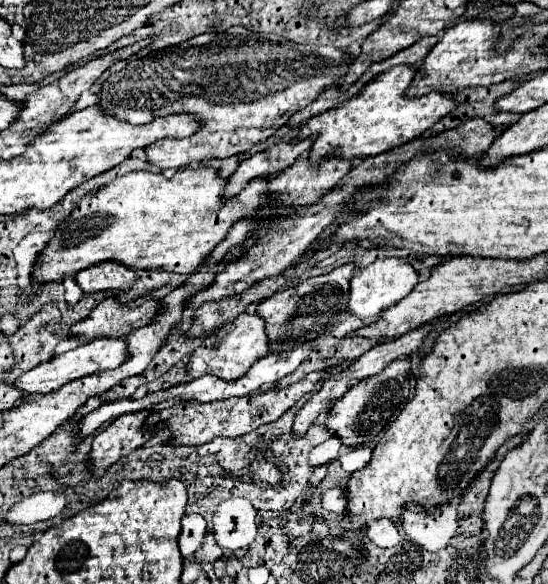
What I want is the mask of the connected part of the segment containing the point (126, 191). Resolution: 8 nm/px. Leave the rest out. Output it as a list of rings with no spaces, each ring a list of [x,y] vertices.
[[[185,167],[171,179],[149,171],[133,171],[117,177],[113,183],[83,197],[71,215],[61,221],[39,253],[31,277],[37,283],[63,281],[103,261],[123,263],[129,269],[193,273],[217,243],[227,237],[235,221],[273,205],[265,195],[265,187],[267,179],[253,179],[243,193],[223,201],[225,179],[207,167]]]

